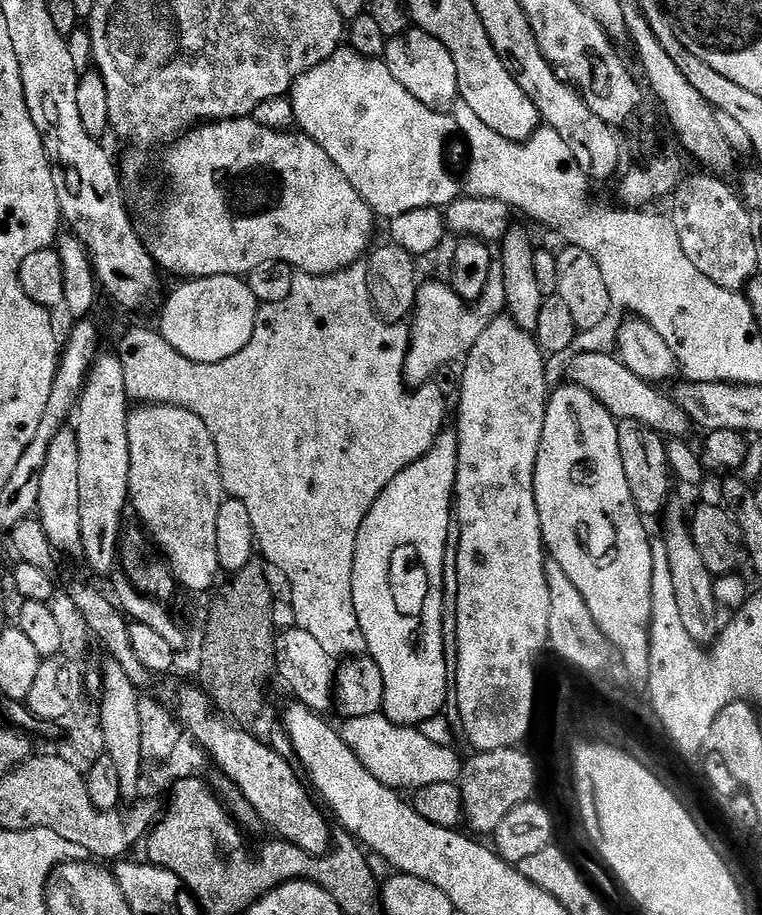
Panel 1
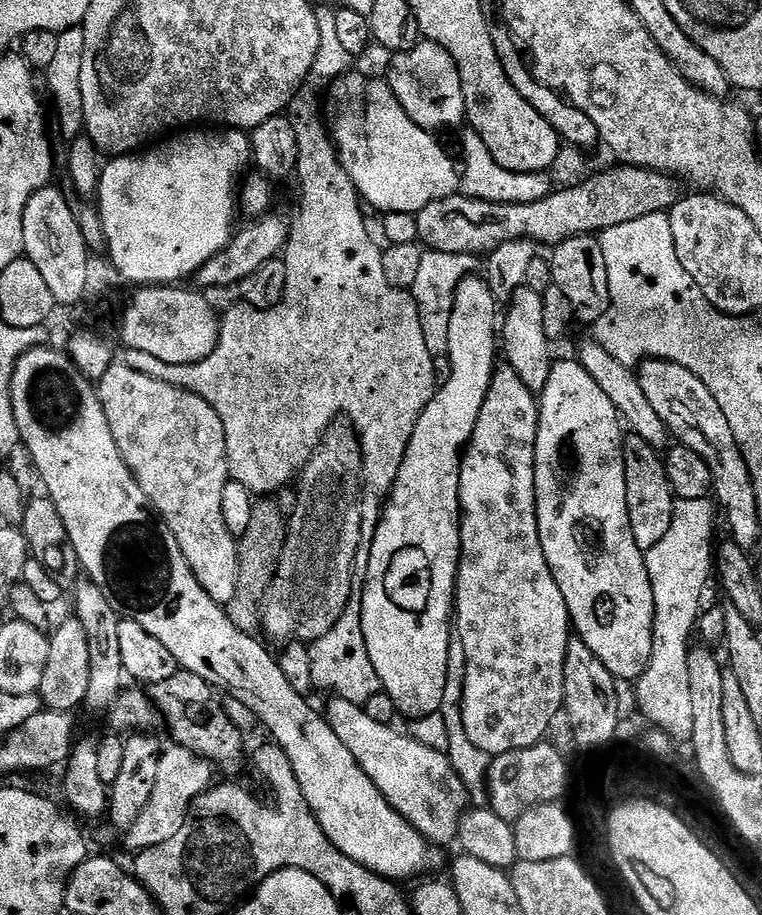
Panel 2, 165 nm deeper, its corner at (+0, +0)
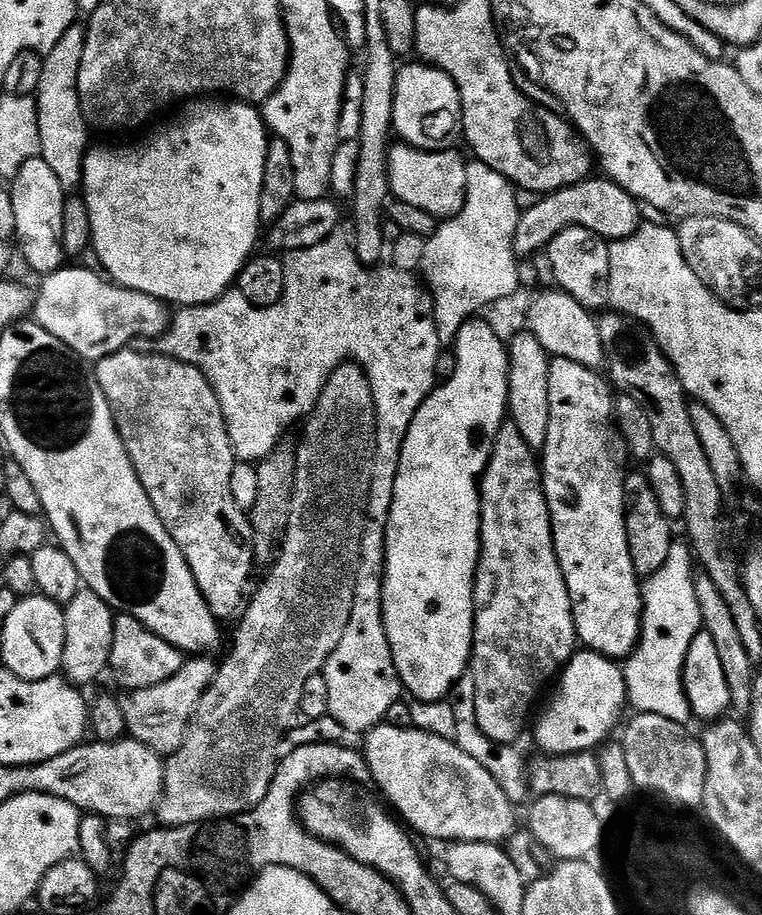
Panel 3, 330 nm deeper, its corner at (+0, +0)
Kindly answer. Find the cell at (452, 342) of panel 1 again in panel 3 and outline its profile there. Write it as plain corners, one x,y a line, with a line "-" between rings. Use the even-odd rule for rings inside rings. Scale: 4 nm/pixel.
589,178
561,191
543,195
538,205
521,213
516,231
519,251
528,254
531,248
543,249
564,228
585,228
609,242
625,240
642,223
641,205
622,186
607,178

